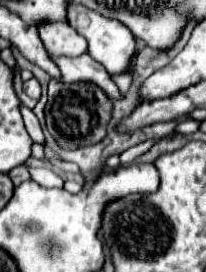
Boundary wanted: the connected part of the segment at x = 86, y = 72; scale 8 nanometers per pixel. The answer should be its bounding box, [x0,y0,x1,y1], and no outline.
[52,54,122,100]

